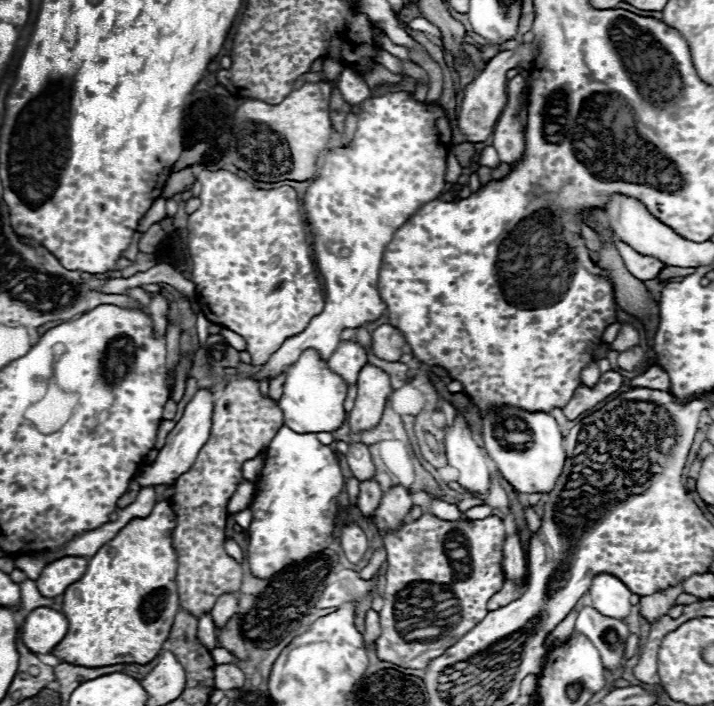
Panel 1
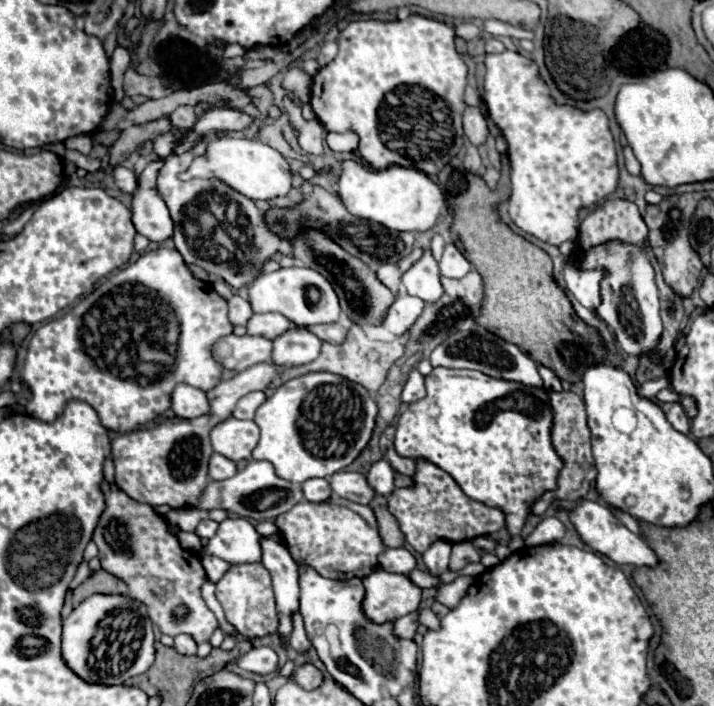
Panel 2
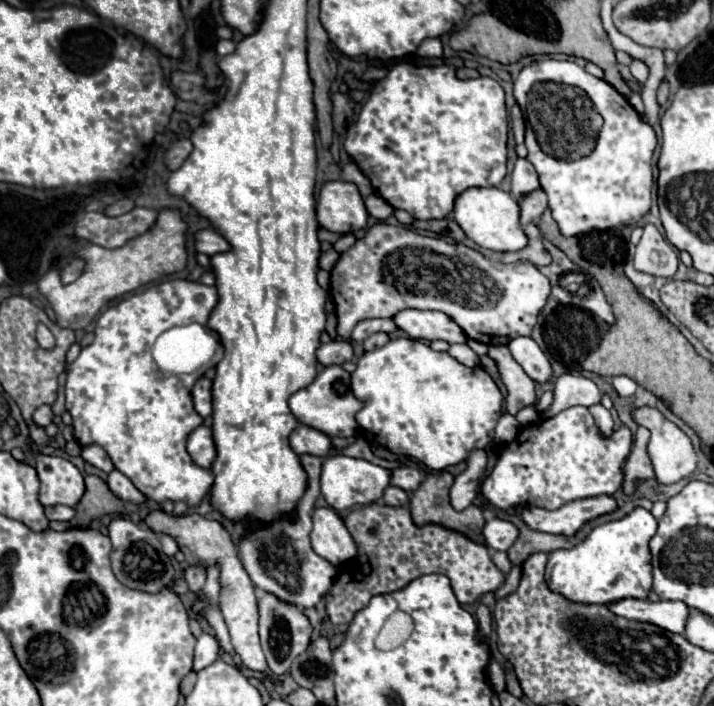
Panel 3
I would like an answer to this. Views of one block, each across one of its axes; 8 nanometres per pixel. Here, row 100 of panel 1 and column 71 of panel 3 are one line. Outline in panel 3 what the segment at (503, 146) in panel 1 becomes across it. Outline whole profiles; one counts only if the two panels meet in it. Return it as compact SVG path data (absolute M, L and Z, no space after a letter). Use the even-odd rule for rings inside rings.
M62 504L44 506L44 512L46 512L46 518L48 520L60 520L60 522L68 522L74 516L74 508L62 506Z

